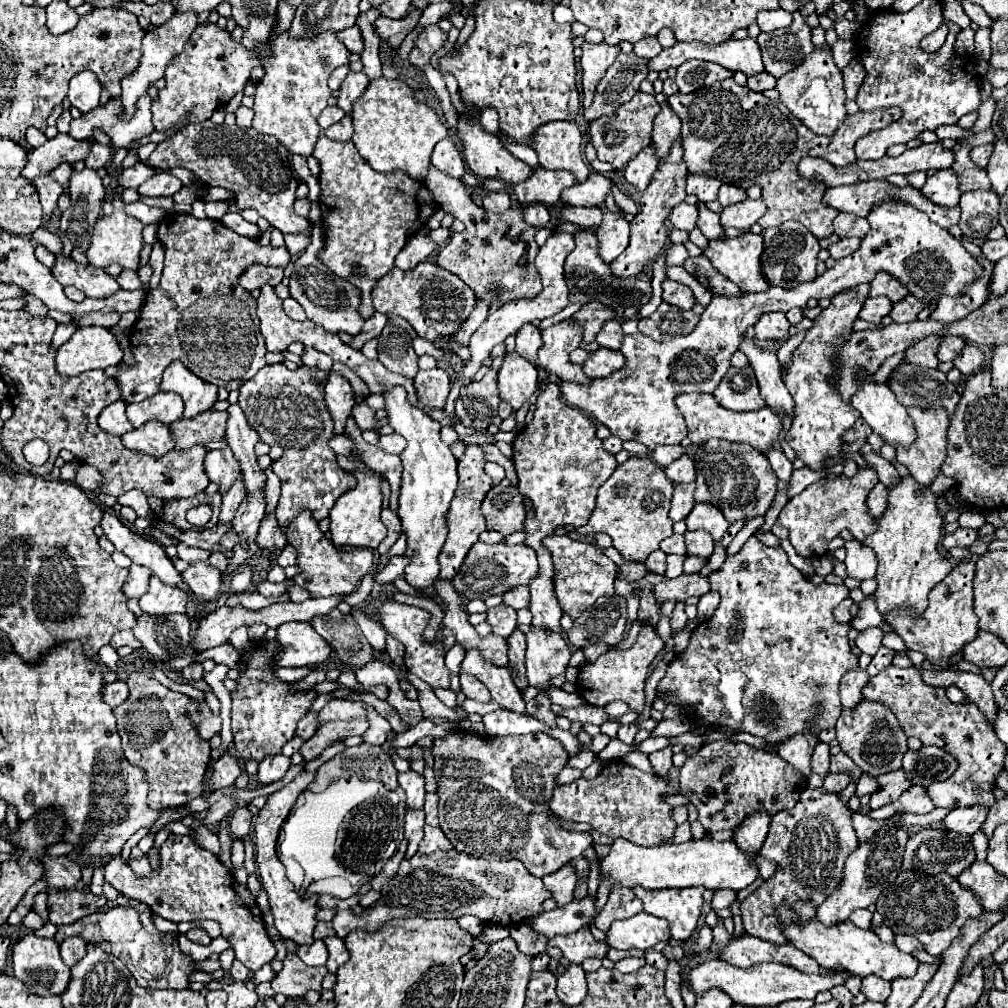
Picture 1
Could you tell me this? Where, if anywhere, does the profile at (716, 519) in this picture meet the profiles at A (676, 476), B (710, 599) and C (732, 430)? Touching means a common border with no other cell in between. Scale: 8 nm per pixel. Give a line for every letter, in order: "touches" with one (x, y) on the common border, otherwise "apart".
A: apart
B: apart
C: apart

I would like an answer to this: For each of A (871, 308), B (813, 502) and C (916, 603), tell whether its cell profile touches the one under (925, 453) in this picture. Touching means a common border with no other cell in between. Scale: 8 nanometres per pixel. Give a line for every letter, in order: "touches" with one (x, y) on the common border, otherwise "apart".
A: apart
B: apart
C: touches (917, 481)

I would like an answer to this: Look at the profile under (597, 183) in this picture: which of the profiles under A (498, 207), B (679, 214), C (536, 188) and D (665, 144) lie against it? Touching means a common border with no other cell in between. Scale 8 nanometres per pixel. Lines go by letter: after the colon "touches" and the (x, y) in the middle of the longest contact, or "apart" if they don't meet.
A: apart
B: apart
C: touches (565, 190)
D: apart

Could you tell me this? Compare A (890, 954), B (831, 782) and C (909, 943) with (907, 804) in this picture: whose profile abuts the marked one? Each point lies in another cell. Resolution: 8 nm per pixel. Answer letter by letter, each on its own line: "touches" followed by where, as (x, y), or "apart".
A: apart
B: apart
C: apart

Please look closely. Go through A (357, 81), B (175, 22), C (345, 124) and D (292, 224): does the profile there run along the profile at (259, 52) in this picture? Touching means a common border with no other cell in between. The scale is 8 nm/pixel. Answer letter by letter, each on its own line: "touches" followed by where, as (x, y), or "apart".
A: apart
B: touches (179, 53)
C: apart
D: touches (193, 122)

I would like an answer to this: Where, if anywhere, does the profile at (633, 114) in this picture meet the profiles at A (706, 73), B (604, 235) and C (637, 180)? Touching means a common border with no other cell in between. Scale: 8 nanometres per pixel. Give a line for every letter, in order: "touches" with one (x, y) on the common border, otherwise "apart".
A: apart
B: apart
C: touches (635, 157)

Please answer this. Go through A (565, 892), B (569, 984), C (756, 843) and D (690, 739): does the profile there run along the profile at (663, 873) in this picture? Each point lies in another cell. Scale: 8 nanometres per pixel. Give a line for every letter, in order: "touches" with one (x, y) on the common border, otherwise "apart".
A: apart
B: apart
C: touches (741, 850)
D: apart

